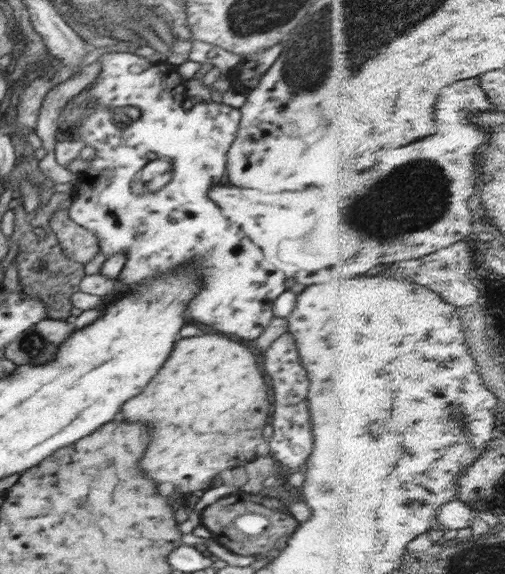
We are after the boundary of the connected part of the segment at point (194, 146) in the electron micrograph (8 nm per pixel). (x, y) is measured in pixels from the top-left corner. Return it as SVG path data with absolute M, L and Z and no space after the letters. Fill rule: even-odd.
M104 53L100 55L97 61L101 63L101 70L99 71L99 76L95 79L95 83L87 87L82 93L73 97L70 101L66 102L66 105L61 109L59 115L60 123L66 123L67 127L71 129L71 136L74 136L74 131L79 135L85 145L92 147L94 149L96 156L94 159L88 161L88 169L85 173L79 175L74 185L74 191L69 205L69 210L67 214L72 221L80 224L80 227L85 227L89 229L99 241L99 249L107 257L112 257L113 255L120 255L123 253L127 258L125 259L125 267L119 274L118 279L122 283L128 285L137 284L140 282L150 282L154 278L166 278L168 274L175 274L180 270L183 270L188 264L192 264L197 271L198 277L203 281L203 288L197 293L196 297L193 297L192 303L188 305L188 313L194 321L198 323L204 323L204 325L210 325L216 331L222 331L222 333L230 333L230 335L236 335L240 339L250 339L250 343L254 341L268 326L272 319L275 318L273 314L273 300L275 300L281 293L287 290L286 282L287 276L284 275L283 271L278 271L278 275L272 271L268 273L268 263L262 259L262 254L260 249L253 242L250 243L251 239L248 239L248 235L240 233L227 217L224 217L223 209L220 209L216 203L214 203L210 197L208 197L208 191L212 187L220 185L222 177L226 175L227 169L227 151L230 149L232 142L235 140L236 134L239 131L239 123L241 120L241 111L226 105L223 102L200 102L194 105L190 109L184 109L182 107L182 102L187 99L186 94L186 79L179 74L179 66L170 64L167 61L152 62L148 58L139 57L138 55L127 53ZM115 107L138 107L140 110L140 117L138 121L130 121L130 118L126 114L121 114L117 118L114 116ZM154 160L166 160L172 164L173 174L170 183L166 184L162 189L156 192L148 191L145 184L141 181L142 168L149 162Z

